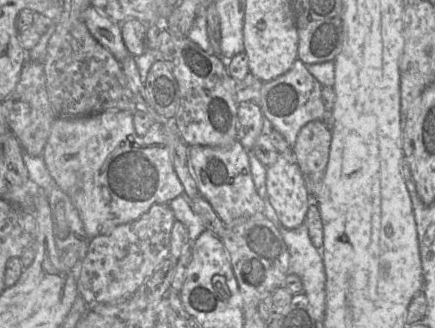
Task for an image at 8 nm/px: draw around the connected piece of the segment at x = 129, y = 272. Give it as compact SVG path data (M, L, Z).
M155 204L139 219L92 238L77 280L78 292L83 300L87 304L108 303L133 295L170 256L175 221L174 212L168 204Z

